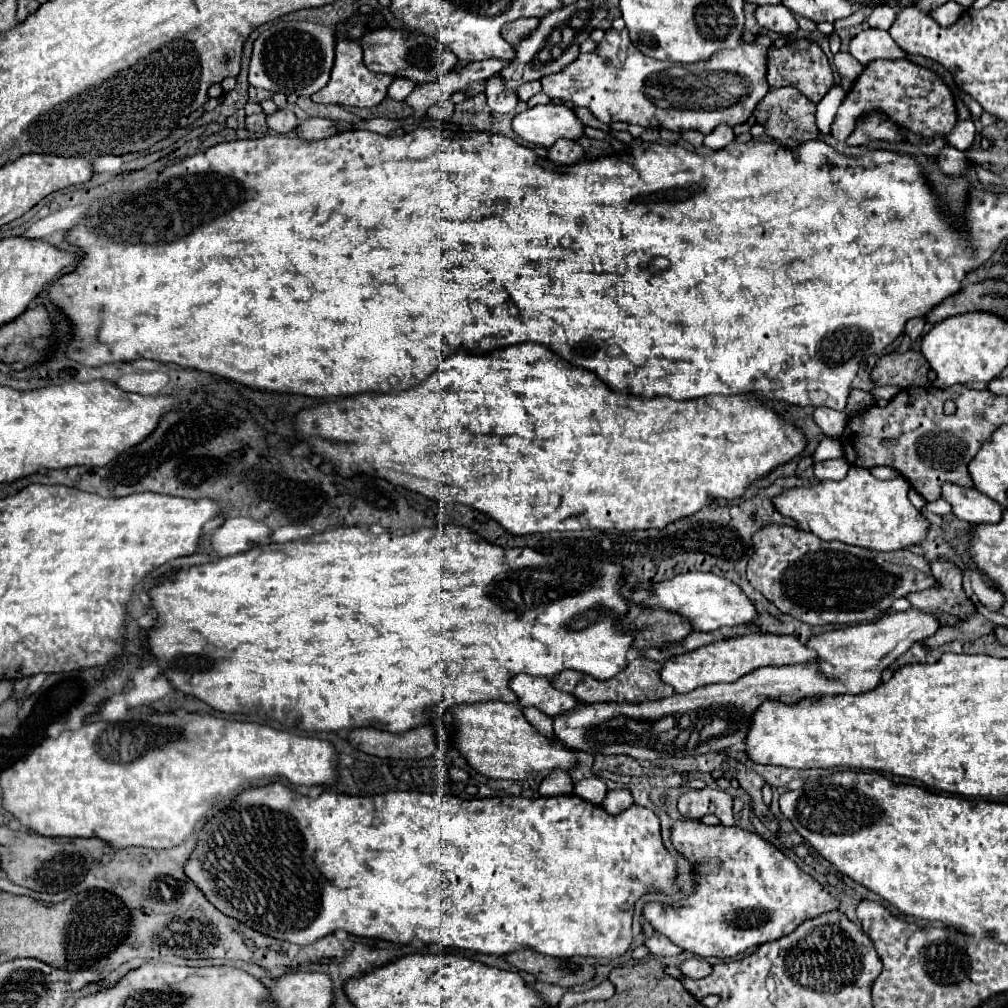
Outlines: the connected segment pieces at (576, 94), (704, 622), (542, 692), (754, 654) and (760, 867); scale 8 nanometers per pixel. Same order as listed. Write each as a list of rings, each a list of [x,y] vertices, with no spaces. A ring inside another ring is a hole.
[[[609,28],[601,44],[595,48],[595,52],[581,54],[573,64],[565,66],[563,72],[559,72],[557,76],[545,76],[545,80],[541,80],[541,86],[549,98],[559,98],[561,102],[571,102],[573,106],[585,106],[605,124],[627,122],[655,130],[671,130],[671,132],[699,130],[703,134],[709,134],[719,124],[735,126],[745,122],[755,110],[757,102],[769,92],[767,52],[771,44],[773,42],[769,36],[757,34],[753,42],[741,42],[737,48],[721,50],[705,62],[677,64],[677,62],[663,62],[643,56],[641,52],[637,52],[637,48],[633,48],[629,34],[625,30],[619,32]]]
[[[687,572],[675,576],[673,580],[655,584],[653,596],[647,600],[647,604],[655,608],[661,606],[685,616],[691,622],[691,626],[701,632],[711,632],[721,626],[739,626],[745,622],[753,622],[759,616],[755,604],[735,582],[707,572]]]
[[[519,674],[511,680],[511,690],[521,696],[521,706],[537,706],[547,716],[555,718],[559,714],[567,714],[579,706],[579,700],[553,688],[549,678],[535,678],[529,674]]]
[[[767,632],[745,634],[741,638],[723,640],[717,644],[709,644],[705,648],[697,648],[693,652],[673,656],[667,660],[661,670],[661,680],[675,688],[675,692],[691,692],[695,688],[717,684],[717,682],[735,682],[737,678],[763,668],[763,666],[787,666],[787,664],[805,664],[815,662],[819,656],[815,650],[801,644],[795,636],[775,636]]]
[[[679,820],[673,824],[671,840],[705,874],[685,906],[651,902],[643,908],[643,916],[659,934],[695,956],[731,958],[747,948],[791,934],[805,920],[839,910],[839,900],[833,894],[759,834],[739,826],[705,826],[703,822]]]

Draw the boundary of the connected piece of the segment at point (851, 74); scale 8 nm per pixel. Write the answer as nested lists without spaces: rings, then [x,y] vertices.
[[[837,52],[833,60],[835,60],[835,66],[837,66],[837,70],[839,70],[839,74],[843,78],[857,80],[859,74],[863,72],[863,66],[851,54],[847,54],[847,52]]]

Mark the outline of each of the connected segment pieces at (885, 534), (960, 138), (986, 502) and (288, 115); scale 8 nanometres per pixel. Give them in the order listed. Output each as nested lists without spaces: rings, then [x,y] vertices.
[[[851,466],[839,482],[827,480],[809,488],[791,488],[773,502],[785,516],[807,524],[821,540],[839,540],[879,552],[899,552],[923,542],[929,532],[929,520],[911,504],[907,492],[909,482],[903,476],[877,480],[869,470]]]
[[[967,118],[967,120],[959,120],[955,124],[955,128],[949,132],[947,136],[947,142],[957,148],[957,150],[969,150],[971,144],[975,140],[975,126],[973,126],[973,120]]]
[[[945,484],[943,498],[951,504],[953,514],[969,524],[997,524],[1003,518],[1003,508],[975,488]]]
[[[285,108],[285,110],[277,110],[275,114],[267,116],[267,126],[277,134],[289,134],[289,132],[297,130],[299,120],[291,110]]]

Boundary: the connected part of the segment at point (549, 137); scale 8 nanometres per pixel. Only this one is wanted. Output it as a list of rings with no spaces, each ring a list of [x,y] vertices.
[[[547,104],[519,112],[513,118],[513,132],[525,142],[549,148],[559,138],[581,138],[583,124],[567,104]]]

